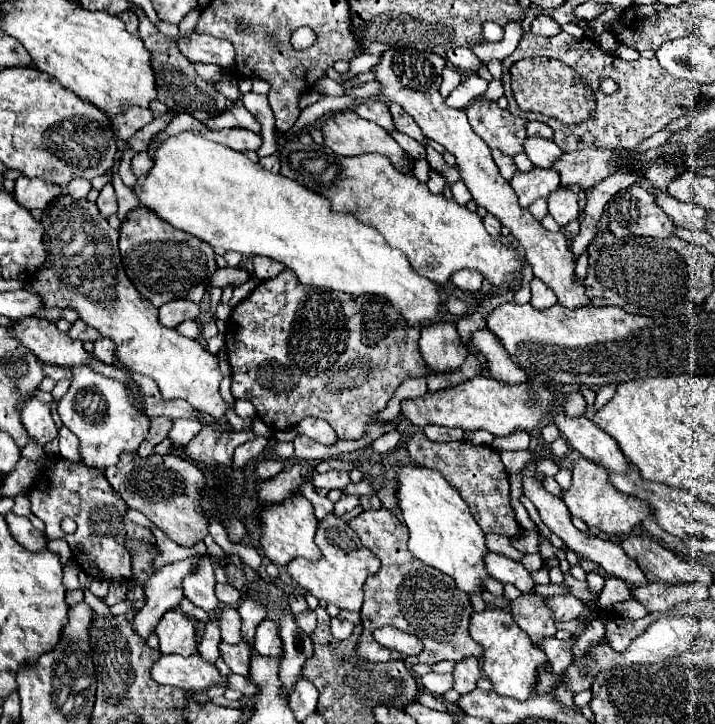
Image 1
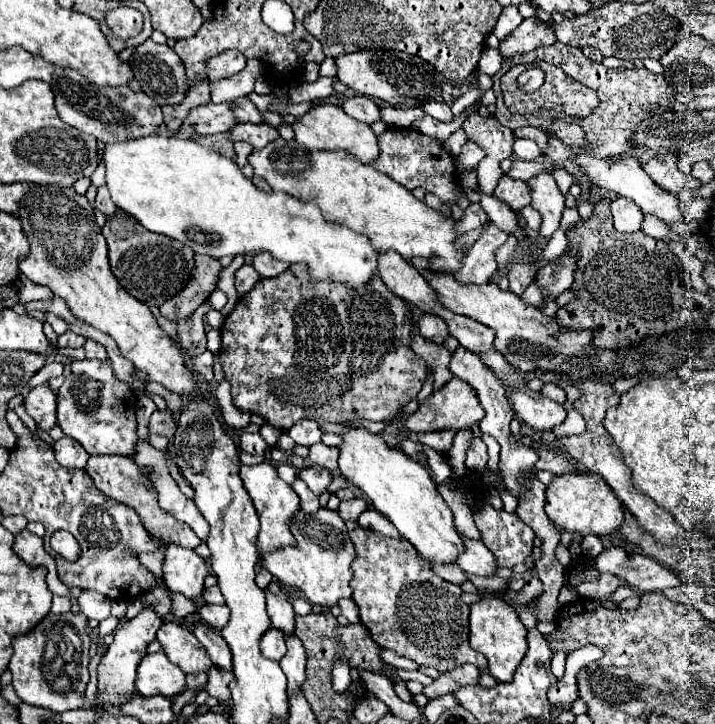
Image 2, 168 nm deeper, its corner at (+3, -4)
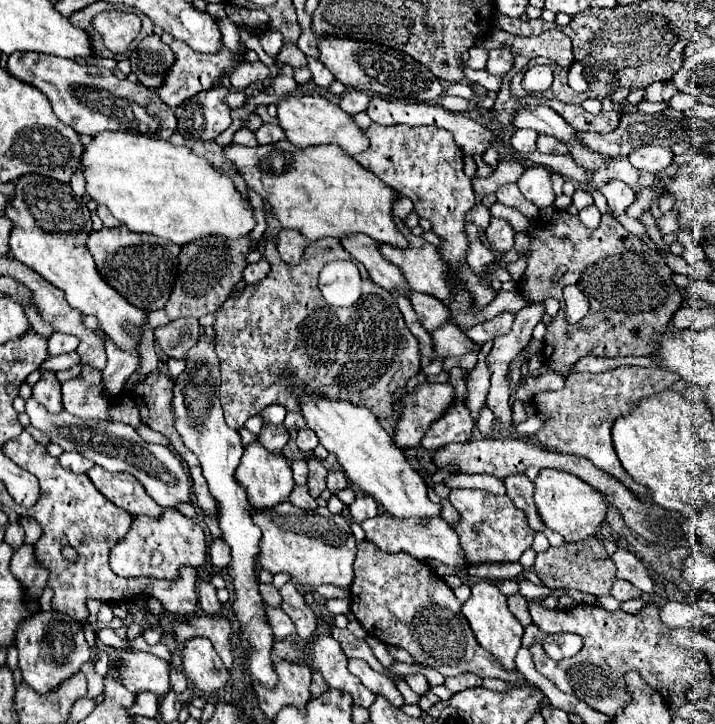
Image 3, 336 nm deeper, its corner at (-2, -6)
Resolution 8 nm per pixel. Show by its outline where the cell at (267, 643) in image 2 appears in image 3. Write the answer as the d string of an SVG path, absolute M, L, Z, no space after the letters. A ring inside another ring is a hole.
M319 634L315 636L311 642L307 644L299 644L295 640L279 640L273 644L273 652L281 658L281 660L289 660L289 662L299 662L299 664L305 664L309 666L311 672L319 672L323 676L323 680L331 686L331 688L339 688L339 690L347 690L351 696L353 696L353 704L359 704L359 706L365 706L369 708L371 702L375 700L375 694L363 686L363 682L353 676L349 670L347 670L347 656L343 654L341 650L341 644L329 636L329 634Z

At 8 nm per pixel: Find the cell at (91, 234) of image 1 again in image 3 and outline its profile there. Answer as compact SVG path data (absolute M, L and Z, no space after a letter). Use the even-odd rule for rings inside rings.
M39 174L21 176L15 180L15 194L5 208L5 216L13 222L9 236L9 254L13 258L41 274L53 286L61 288L73 308L99 318L101 330L109 334L119 348L127 348L127 352L131 352L131 348L139 348L145 312L133 308L99 276L93 256L85 248L91 232L89 208L73 196L69 184ZM125 324L135 326L133 336L125 334Z

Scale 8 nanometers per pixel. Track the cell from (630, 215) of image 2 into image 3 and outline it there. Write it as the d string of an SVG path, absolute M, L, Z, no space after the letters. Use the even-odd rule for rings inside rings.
M611 180L611 184L603 184L601 194L607 198L609 208L617 214L623 214L625 208L635 202L635 194L621 180Z

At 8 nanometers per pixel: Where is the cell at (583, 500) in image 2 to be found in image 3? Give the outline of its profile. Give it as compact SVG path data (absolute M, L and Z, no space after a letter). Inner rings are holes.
M539 470L533 484L535 484L533 500L539 510L539 518L547 528L559 532L567 542L579 542L597 534L607 512L607 502L603 494L595 492L595 488L575 478L573 474L561 470Z

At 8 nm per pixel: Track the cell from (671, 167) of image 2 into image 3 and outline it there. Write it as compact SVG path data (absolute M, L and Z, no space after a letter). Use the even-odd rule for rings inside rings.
M643 146L635 148L635 152L629 154L629 162L637 170L647 170L647 172L659 172L667 168L673 160L673 152L669 148L659 148L659 146Z

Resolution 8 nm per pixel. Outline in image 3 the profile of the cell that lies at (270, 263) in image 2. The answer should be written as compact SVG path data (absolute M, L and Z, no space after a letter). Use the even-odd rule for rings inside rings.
M281 230L277 236L277 250L287 264L299 264L305 250L305 238L295 230Z

